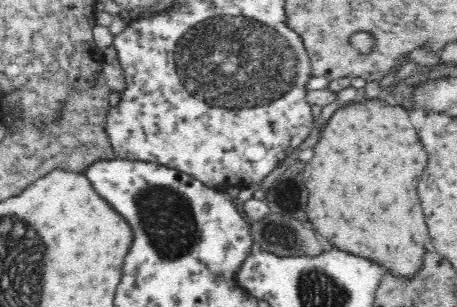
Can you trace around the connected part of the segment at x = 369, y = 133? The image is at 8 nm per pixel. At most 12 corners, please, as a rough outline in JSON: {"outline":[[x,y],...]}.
{"outline":[[390,99],[322,127],[308,217],[384,273],[421,267],[426,151]]}

